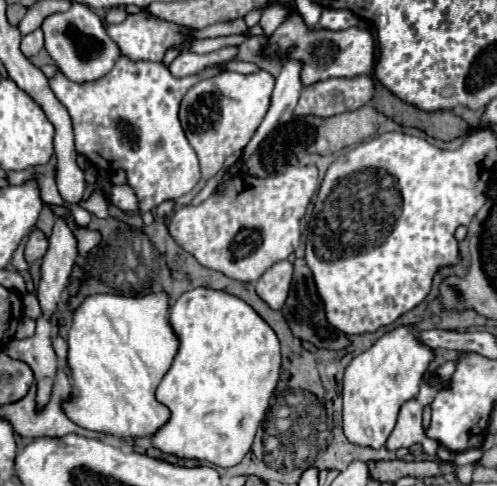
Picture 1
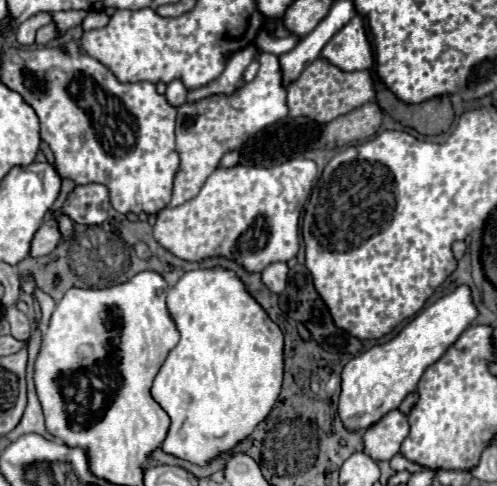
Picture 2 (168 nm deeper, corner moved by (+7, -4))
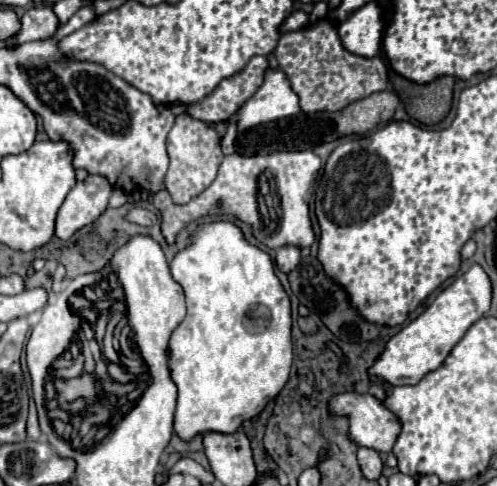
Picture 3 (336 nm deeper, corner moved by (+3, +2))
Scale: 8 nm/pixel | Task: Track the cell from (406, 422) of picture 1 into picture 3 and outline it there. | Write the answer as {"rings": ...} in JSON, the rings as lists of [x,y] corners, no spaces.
{"rings":[[[344,392],[344,394],[336,394],[330,400],[330,410],[336,412],[336,414],[342,414],[342,416],[350,418],[350,438],[358,446],[374,448],[376,452],[392,452],[392,448],[396,444],[396,438],[398,438],[398,434],[402,430],[402,424],[398,420],[398,416],[384,406],[384,402],[380,402],[372,394]]]}

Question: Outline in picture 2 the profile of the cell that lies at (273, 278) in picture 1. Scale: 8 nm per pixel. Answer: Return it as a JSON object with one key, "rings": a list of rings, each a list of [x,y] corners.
{"rings":[[[274,262],[262,272],[262,280],[272,292],[282,292],[286,288],[286,276],[288,276],[286,262]]]}

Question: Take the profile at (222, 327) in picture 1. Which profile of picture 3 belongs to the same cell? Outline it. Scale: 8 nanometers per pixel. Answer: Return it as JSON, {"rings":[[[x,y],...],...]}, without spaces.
{"rings":[[[224,220],[202,224],[194,232],[192,246],[176,254],[170,264],[170,272],[184,288],[186,296],[186,318],[172,332],[168,344],[170,378],[178,388],[174,432],[184,442],[206,432],[238,432],[242,422],[256,418],[288,382],[294,356],[290,336],[290,300],[274,274],[270,256],[260,248],[250,246],[240,228]]]}

